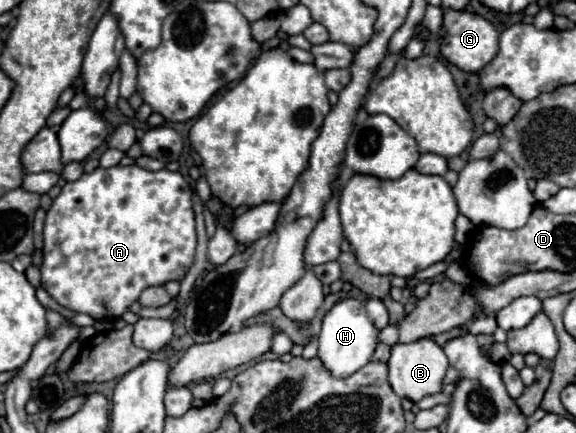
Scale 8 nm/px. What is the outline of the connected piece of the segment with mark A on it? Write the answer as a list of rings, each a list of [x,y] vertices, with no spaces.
[[[138,166],[96,168],[76,182],[66,182],[46,216],[42,288],[62,306],[86,312],[96,320],[120,318],[140,292],[148,286],[162,286],[168,280],[182,280],[192,266],[196,250],[196,228],[192,192],[180,172],[150,172]]]

